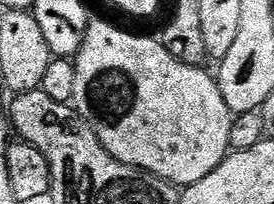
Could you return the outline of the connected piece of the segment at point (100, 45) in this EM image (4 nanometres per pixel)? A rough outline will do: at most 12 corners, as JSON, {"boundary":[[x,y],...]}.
{"boundary":[[88,23],[73,107],[173,185],[230,153],[216,77]]}

